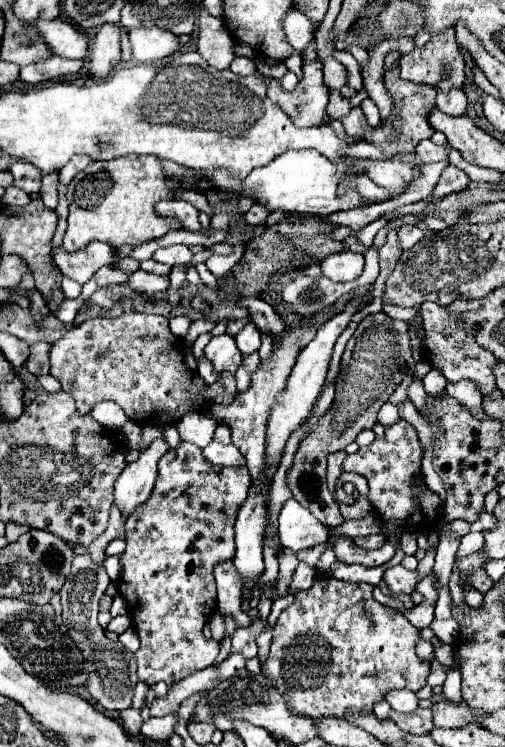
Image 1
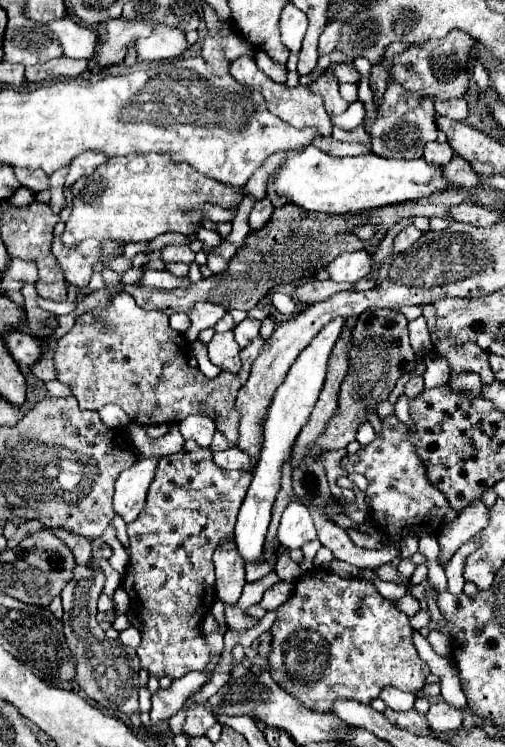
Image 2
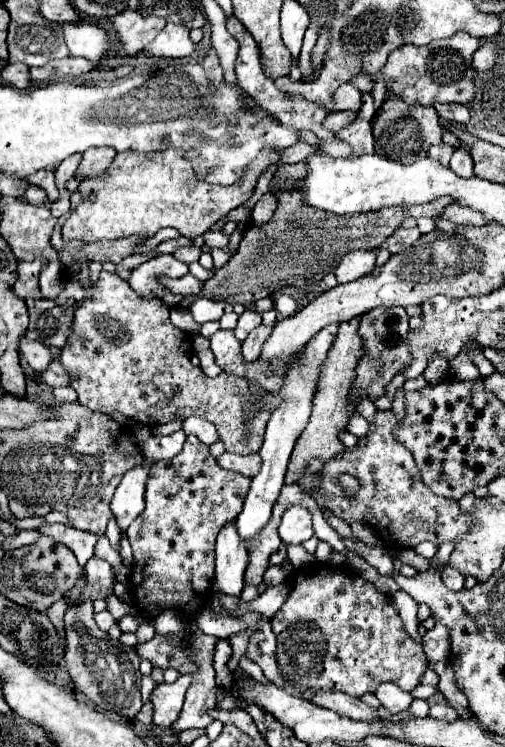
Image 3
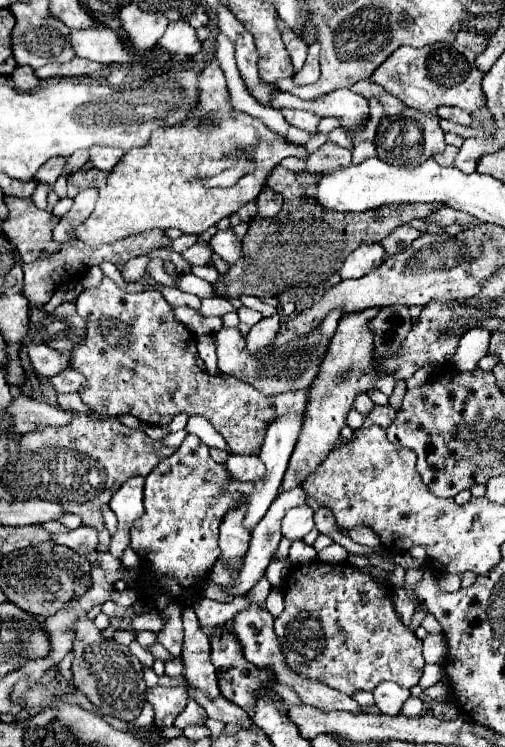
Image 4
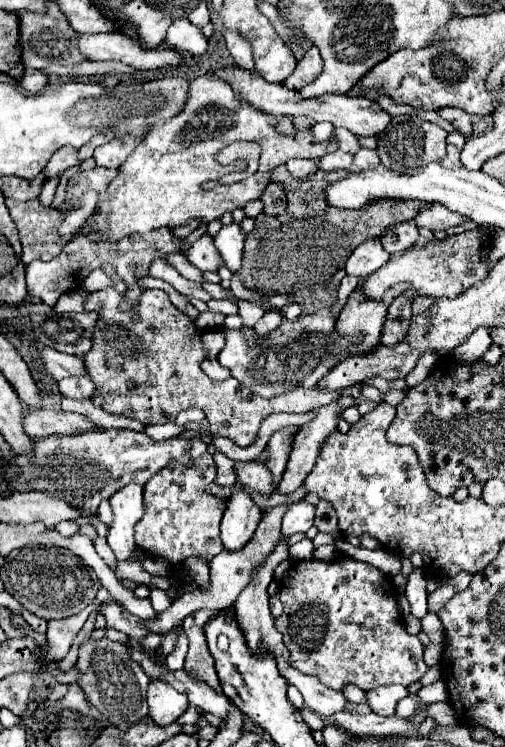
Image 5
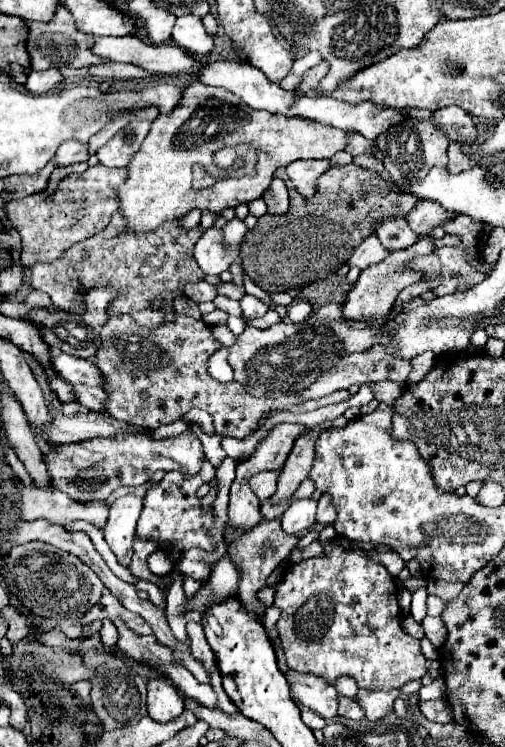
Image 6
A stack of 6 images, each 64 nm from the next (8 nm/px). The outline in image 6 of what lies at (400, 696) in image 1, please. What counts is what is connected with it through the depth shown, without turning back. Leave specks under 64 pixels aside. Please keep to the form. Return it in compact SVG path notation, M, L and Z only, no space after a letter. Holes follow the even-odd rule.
M400 688L392 690L358 690L358 704L364 708L368 720L380 720L392 712L394 700L400 696Z

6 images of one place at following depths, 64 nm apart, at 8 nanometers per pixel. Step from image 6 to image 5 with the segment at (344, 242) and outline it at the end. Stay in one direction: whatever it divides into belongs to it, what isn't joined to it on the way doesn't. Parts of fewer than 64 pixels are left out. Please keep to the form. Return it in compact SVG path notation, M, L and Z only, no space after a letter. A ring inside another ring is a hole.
M278 166L272 170L270 180L284 186L288 206L278 216L256 216L254 230L246 236L242 268L236 272L244 288L270 298L274 294L290 294L292 288L306 288L308 284L324 282L344 268L348 256L358 244L376 240L390 226L410 222L420 212L430 208L430 204L418 200L388 200L388 204L372 204L372 208L360 208L360 212L328 208L328 204L324 204L322 192L324 184L330 184L332 180L336 180L336 176L340 176L340 170L318 170L312 176L298 180L286 170L286 166Z

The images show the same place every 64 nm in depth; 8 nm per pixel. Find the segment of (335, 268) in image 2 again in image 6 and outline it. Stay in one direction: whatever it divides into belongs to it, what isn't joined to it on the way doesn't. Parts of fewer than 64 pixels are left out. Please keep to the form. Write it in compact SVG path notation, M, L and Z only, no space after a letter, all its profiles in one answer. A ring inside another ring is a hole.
M372 234L368 236L368 240L364 240L352 254L352 258L348 260L348 268L360 268L360 270L366 270L370 268L372 264L378 264L382 260L388 258L388 250L380 244L378 236Z

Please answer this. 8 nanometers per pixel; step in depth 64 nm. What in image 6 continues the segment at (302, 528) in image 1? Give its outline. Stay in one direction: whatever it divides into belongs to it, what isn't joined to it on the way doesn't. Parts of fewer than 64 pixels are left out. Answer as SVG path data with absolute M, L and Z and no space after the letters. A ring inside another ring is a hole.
M296 500L288 506L288 510L282 514L282 530L288 534L298 534L302 530L308 530L314 524L316 514L316 502L314 500Z

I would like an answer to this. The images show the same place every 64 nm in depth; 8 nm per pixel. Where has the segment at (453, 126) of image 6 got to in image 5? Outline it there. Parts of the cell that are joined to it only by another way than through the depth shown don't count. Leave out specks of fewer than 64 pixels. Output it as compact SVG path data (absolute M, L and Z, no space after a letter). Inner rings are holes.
M440 108L440 110L438 110L438 114L440 114L444 120L452 122L452 124L456 126L456 130L458 130L458 132L462 132L462 134L472 132L470 114L466 114L464 110L460 110L460 108Z

